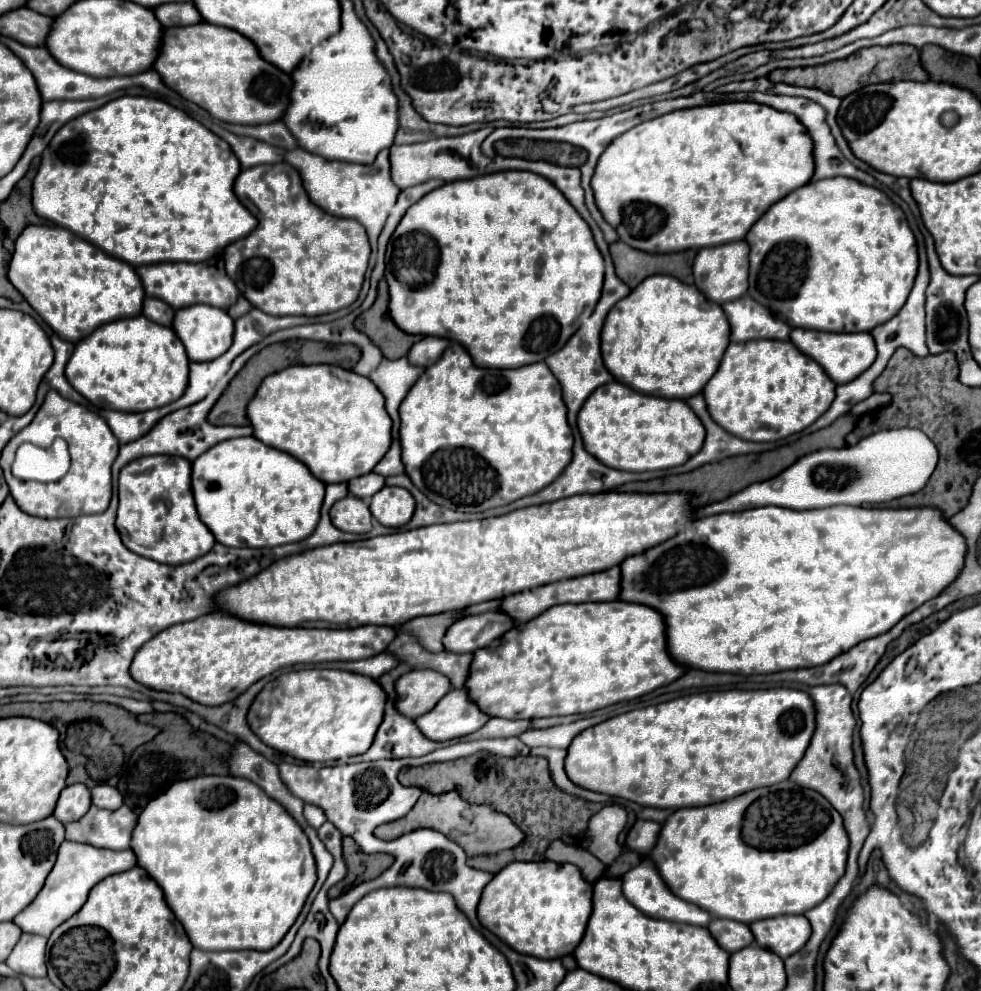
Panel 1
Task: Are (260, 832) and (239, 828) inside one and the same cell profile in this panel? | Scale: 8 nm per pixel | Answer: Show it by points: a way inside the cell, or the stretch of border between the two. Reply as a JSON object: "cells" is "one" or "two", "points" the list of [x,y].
{"cells":"one","points":[[249,831]]}

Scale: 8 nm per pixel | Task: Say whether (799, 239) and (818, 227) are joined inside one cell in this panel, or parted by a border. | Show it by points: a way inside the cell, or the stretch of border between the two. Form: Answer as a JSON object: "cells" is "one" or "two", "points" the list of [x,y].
{"cells":"one","points":[[808,231]]}

